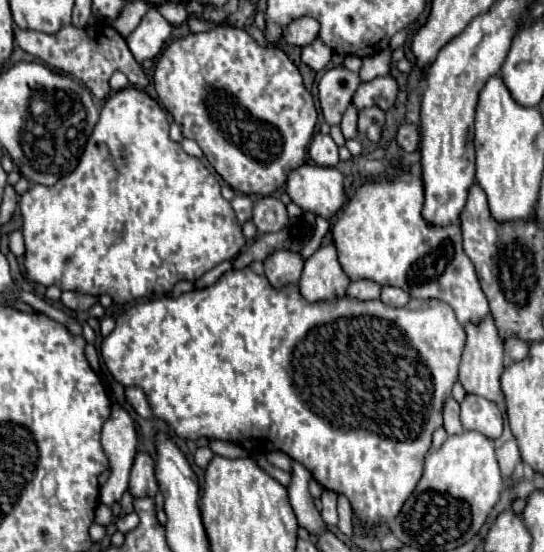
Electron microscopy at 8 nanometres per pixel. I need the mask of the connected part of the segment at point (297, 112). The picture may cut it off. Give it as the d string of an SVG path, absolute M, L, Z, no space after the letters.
M212 28L172 40L154 66L158 102L182 128L184 138L196 140L212 168L242 194L268 196L284 186L286 174L306 162L318 112L296 64L280 50L260 46L242 28Z

